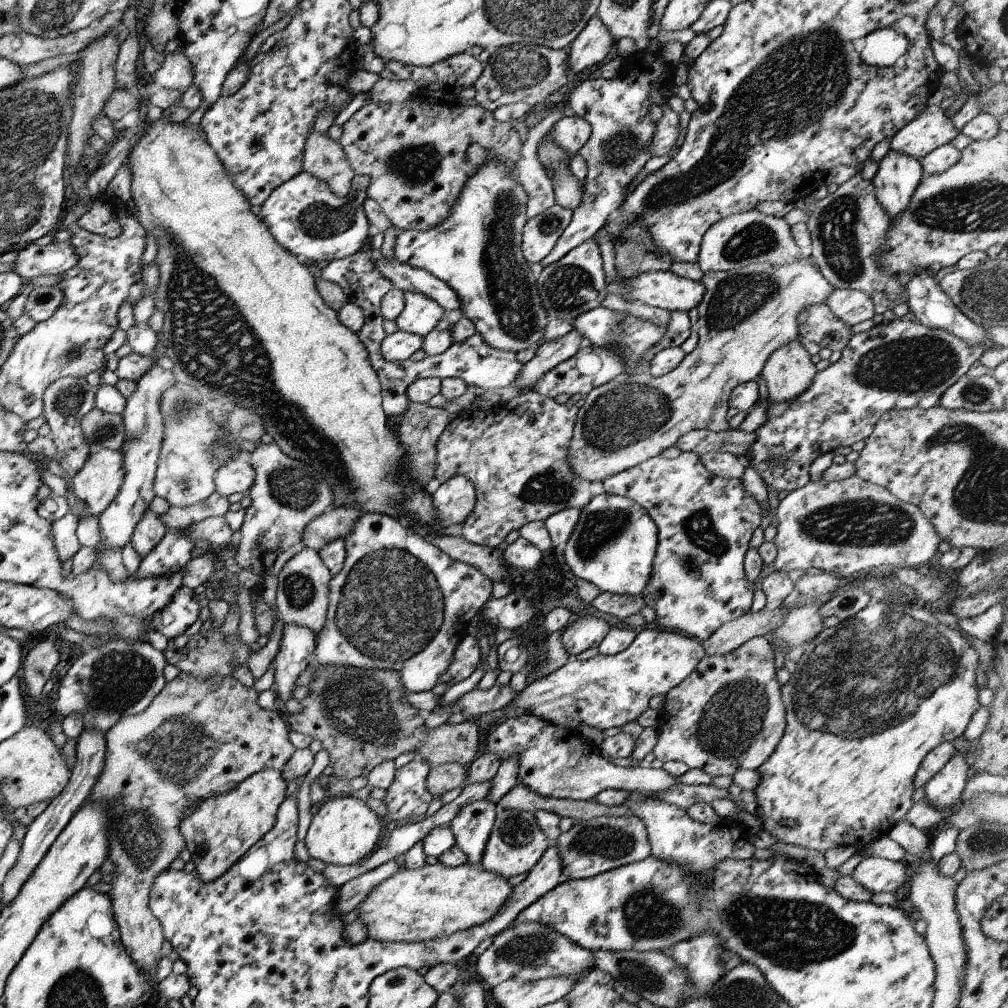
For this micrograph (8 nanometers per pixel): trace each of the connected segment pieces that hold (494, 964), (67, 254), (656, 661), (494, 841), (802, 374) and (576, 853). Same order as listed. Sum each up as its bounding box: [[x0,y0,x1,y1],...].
[[471,922,594,990],[13,242,77,279],[511,625,705,731],[480,809,549,879],[760,340,815,406],[555,816,650,879]]

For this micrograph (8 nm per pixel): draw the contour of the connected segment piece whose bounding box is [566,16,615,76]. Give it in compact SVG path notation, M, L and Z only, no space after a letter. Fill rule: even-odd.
M593 16L567 48L567 65L572 76L593 65L599 66L614 51L613 38L605 24Z

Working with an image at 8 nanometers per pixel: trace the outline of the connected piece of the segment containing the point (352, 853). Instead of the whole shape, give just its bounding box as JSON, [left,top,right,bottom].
[303,795,382,865]

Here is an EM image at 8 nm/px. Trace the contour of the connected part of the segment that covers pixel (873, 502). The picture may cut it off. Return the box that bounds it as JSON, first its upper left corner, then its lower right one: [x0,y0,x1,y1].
[772,475,944,581]

